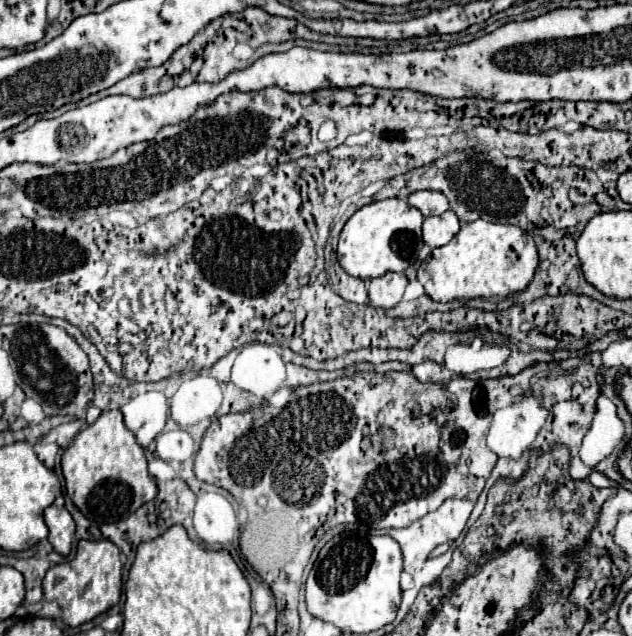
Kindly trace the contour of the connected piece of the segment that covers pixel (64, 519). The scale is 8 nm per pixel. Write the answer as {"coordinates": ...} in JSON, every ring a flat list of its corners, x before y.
{"coordinates":[[48,506,44,510,44,520,46,526,50,530,48,540,54,546,56,552,60,552,62,556,70,554,70,544,74,538,74,520,70,516,70,512,64,506]]}

